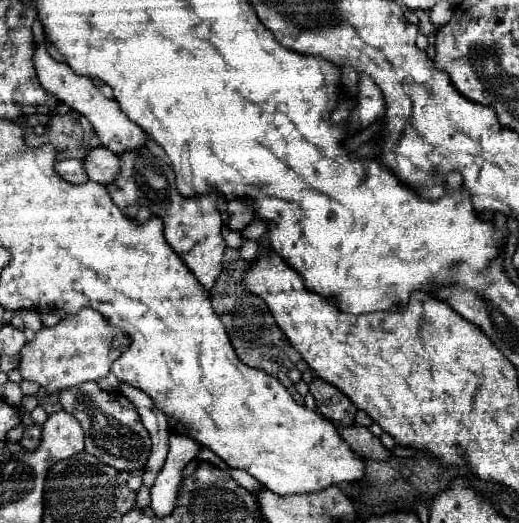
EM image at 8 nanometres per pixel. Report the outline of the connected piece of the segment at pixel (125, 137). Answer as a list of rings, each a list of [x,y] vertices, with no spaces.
[[[36,19],[32,25],[32,33],[36,42],[35,55],[33,55],[33,65],[35,65],[35,71],[37,71],[37,77],[39,77],[39,83],[49,91],[53,93],[61,103],[69,105],[73,111],[85,115],[93,129],[97,131],[99,139],[101,139],[101,145],[107,147],[109,151],[113,153],[123,153],[127,149],[137,149],[137,147],[143,147],[145,145],[145,131],[141,127],[137,127],[137,123],[133,123],[131,119],[127,119],[127,115],[119,109],[119,103],[113,101],[113,99],[105,99],[101,95],[101,91],[97,89],[97,85],[93,83],[91,77],[85,77],[85,75],[77,75],[67,63],[59,63],[55,61],[47,49],[45,49],[45,39],[43,28],[38,19]]]

